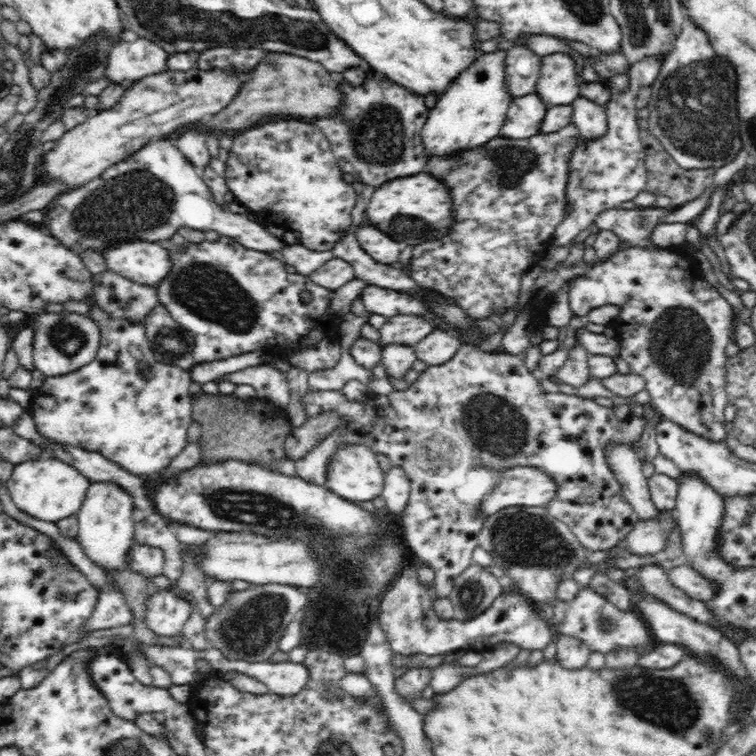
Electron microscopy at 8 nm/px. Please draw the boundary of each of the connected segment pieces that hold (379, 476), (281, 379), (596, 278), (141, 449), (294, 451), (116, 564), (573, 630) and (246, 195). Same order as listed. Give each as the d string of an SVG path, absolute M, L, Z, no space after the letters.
M360 444L338 446L338 450L331 456L324 486L334 494L352 502L366 502L380 496L385 482L385 473L376 461L376 455L368 446Z
M265 363L246 367L228 374L223 378L234 384L253 386L259 400L268 401L276 408L285 409L290 403L290 388L286 373L273 364Z
M684 244L679 246L672 246L671 248L654 248L654 250L648 250L643 248L643 246L632 246L626 249L620 249L614 253L608 260L602 262L602 264L594 265L590 270L574 280L574 282L569 286L568 300L570 305L570 310L572 314L576 316L586 316L590 310L594 308L600 308L600 306L606 306L612 304L614 306L620 307L620 314L618 318L612 320L610 324L606 327L612 327L616 330L616 339L620 343L620 356L631 368L631 372L635 372L642 376L645 380L645 389L650 394L649 404L657 410L657 413L664 417L664 419L674 422L680 426L682 429L688 431L688 433L694 433L704 439L709 439L710 441L724 442L727 438L727 432L723 429L723 425L726 424L724 411L729 405L729 396L726 392L726 346L729 342L729 330L733 325L733 320L735 318L734 308L732 305L718 293L718 291L703 278L700 273L696 261L694 261L694 256L692 254L685 254L683 250L685 249Z
M93 301L89 306L90 318L92 318L94 322L96 322L98 328L100 328L100 346L98 346L96 358L94 358L90 364L86 364L86 366L82 366L82 368L78 368L78 370L74 370L74 372L70 372L70 374L64 374L64 376L58 377L45 377L41 386L34 390L30 408L27 411L33 417L38 433L50 441L50 443L56 442L58 445L74 446L94 453L100 453L102 456L105 456L107 460L114 462L129 474L142 477L143 479L148 479L151 476L160 476L165 469L169 468L172 460L174 460L174 458L176 458L188 444L188 428L190 428L190 425L192 424L193 396L188 394L188 388L190 388L190 385L192 384L192 368L190 368L190 370L184 370L175 364L162 364L161 362L158 362L153 355L152 348L150 348L144 324L134 324L123 318L112 318Z
M322 412L310 417L303 426L294 427L285 440L288 459L298 461L311 452L328 434L340 426L341 417L336 412Z
M91 483L76 517L77 541L96 566L104 570L128 570L128 555L135 542L132 497L114 483Z
M589 585L580 586L576 598L572 598L569 602L569 609L565 612L564 619L556 625L558 634L573 636L581 640L591 652L602 652L604 655L622 646L634 649L636 646L646 648L656 641L650 636L646 624L642 622L642 617L636 610L620 610L606 597L594 592Z
M286 118L253 125L231 137L233 143L225 162L225 182L234 194L234 200L248 207L250 212L264 214L268 220L274 216L284 216L282 226L285 229L296 228L304 248L316 252L331 251L342 238L342 232L353 226L350 214L357 204L357 195L352 185L342 179L343 172L322 130L310 120Z

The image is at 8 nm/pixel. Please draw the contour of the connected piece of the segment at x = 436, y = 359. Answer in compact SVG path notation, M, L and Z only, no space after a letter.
M435 328L413 347L418 360L429 366L444 364L464 342L443 329Z

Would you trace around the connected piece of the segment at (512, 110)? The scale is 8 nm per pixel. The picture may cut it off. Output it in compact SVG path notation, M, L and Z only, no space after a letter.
M526 94L526 96L512 99L506 120L499 130L499 136L524 140L524 138L540 134L542 118L546 114L547 107L536 94Z

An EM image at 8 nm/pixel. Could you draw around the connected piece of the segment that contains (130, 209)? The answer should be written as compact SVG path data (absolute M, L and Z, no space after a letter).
M167 136L148 140L148 144L144 148L140 148L126 160L106 168L100 176L93 178L85 185L62 193L45 212L46 233L52 235L77 255L88 248L102 255L108 246L114 246L116 242L130 242L130 240L147 240L164 244L166 240L177 235L180 226L202 232L214 230L214 232L222 234L222 237L229 236L250 250L266 251L267 253L271 253L273 250L280 251L282 247L288 245L284 240L270 234L256 221L241 214L224 211L221 206L216 204L210 188L202 179L201 171L183 156L181 150L172 144Z

